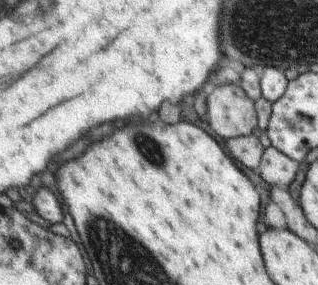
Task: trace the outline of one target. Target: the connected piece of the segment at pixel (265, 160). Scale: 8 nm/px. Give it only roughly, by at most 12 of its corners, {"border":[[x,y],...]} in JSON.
{"border":[[274,146],[264,150],[262,179],[271,186],[288,187],[300,162]]}

